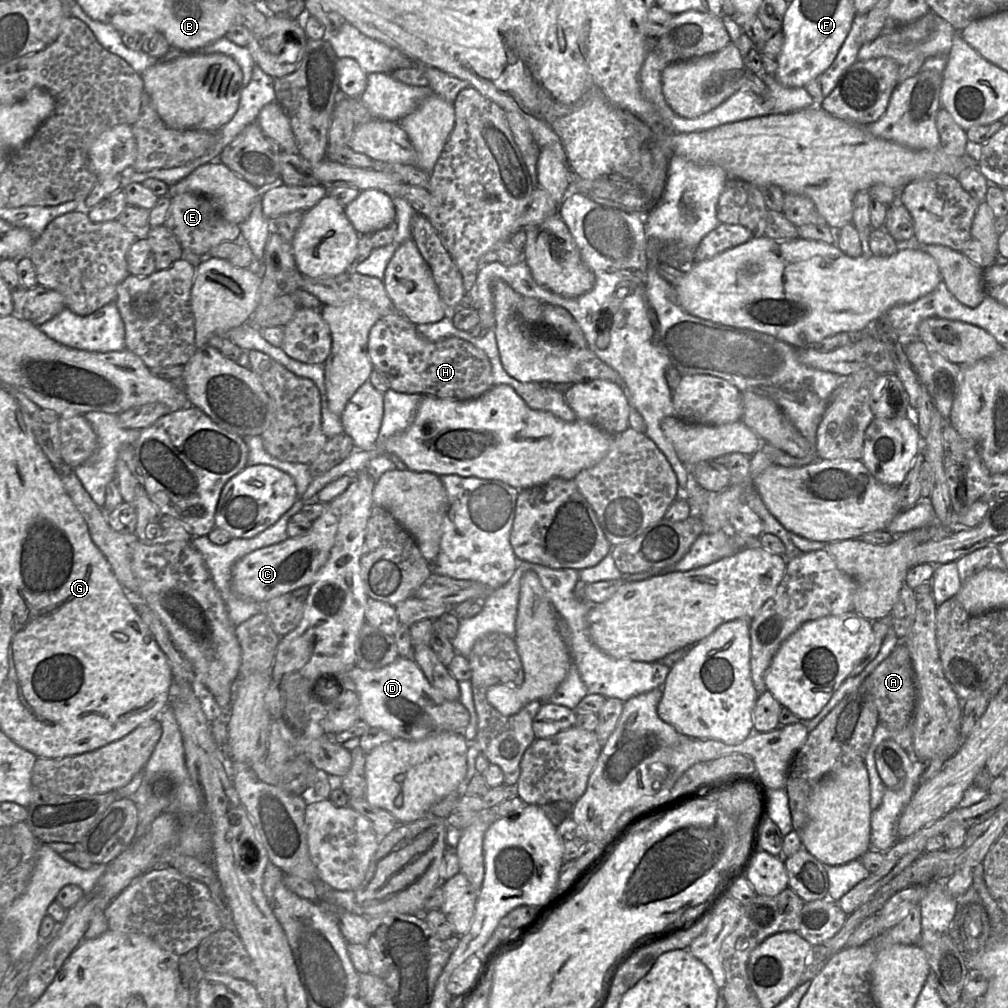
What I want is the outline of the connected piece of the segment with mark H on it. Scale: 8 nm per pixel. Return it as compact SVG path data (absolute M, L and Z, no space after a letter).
M403 315L381 317L372 326L368 337L368 354L373 370L378 371L390 389L398 393L470 400L493 386L491 363L484 351L457 337L430 342Z

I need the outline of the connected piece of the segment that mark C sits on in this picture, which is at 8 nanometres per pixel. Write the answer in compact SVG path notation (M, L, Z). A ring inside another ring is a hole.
M352 481L348 488L334 499L327 511L316 521L304 535L268 547L257 549L242 559L233 567L231 587L240 597L265 604L272 598L291 593L292 591L310 587L319 570L329 558L334 545L339 521L349 508L349 499L357 489L357 482Z

